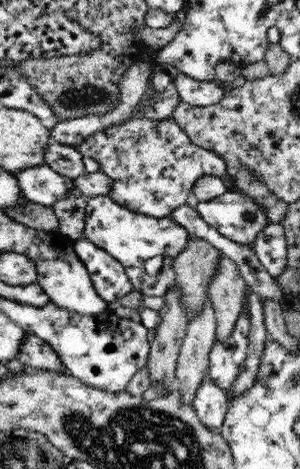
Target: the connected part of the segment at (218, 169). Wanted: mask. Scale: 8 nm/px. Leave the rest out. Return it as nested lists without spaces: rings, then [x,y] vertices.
[[[131,117],[121,125],[111,125],[93,133],[76,149],[83,157],[99,162],[99,171],[113,180],[109,197],[117,204],[151,217],[167,217],[171,211],[185,204],[193,183],[199,177],[225,177],[225,158],[196,143],[170,117],[150,120]]]

